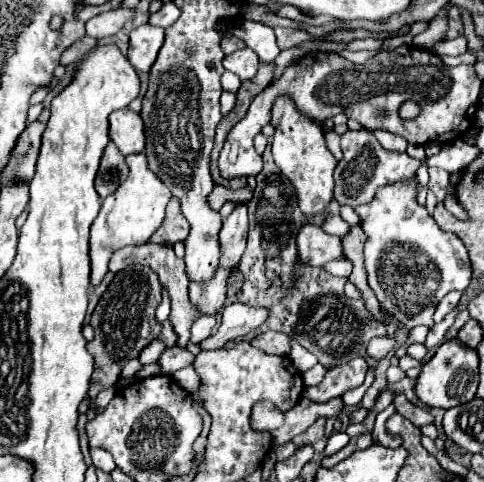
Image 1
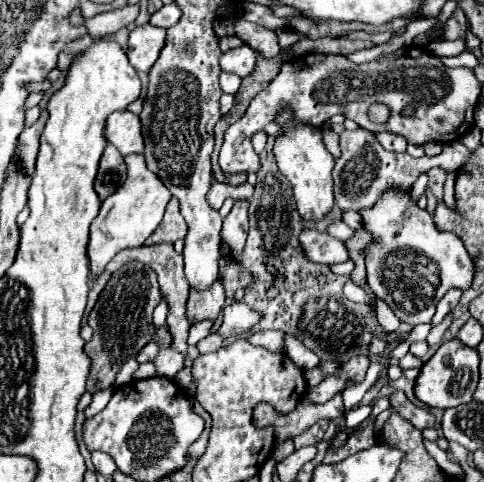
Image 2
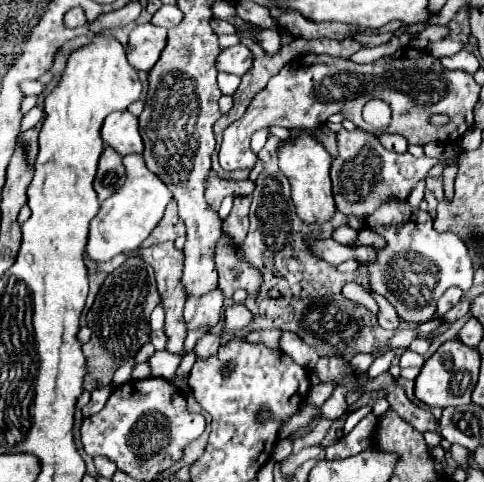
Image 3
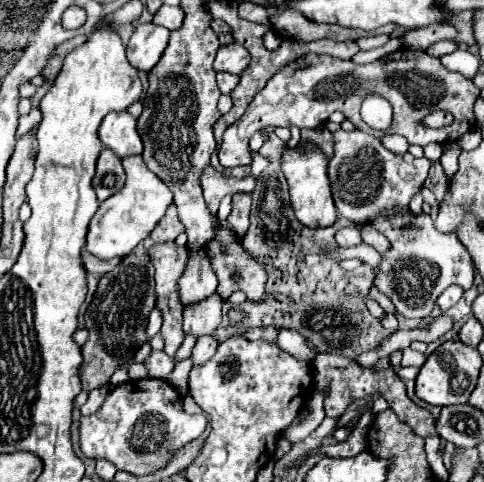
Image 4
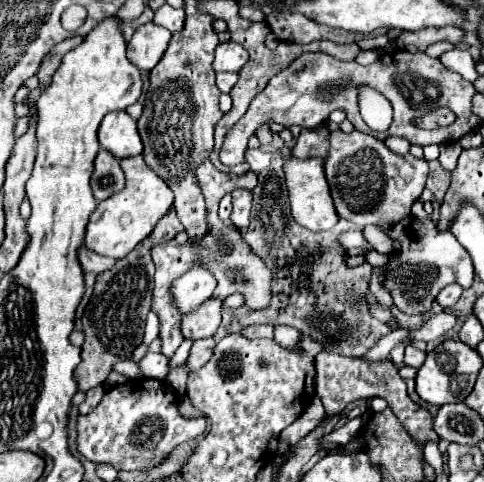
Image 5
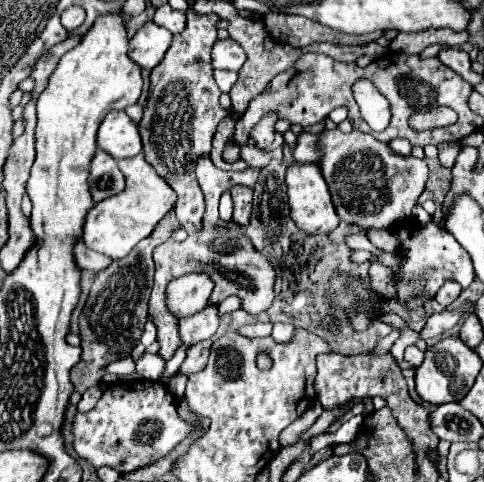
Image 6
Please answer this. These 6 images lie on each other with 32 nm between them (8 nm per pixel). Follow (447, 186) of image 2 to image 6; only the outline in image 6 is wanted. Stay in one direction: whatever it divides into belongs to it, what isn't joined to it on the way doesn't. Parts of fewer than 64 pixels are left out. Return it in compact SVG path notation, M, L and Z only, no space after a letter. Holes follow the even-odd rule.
M443 142L438 146L438 159L443 166L452 168L454 162L462 149L459 142Z

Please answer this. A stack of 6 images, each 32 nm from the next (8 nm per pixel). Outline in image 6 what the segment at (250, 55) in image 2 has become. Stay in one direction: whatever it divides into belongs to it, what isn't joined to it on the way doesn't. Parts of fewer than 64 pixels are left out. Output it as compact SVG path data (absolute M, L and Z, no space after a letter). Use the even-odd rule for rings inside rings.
M218 38L216 44L212 46L212 66L214 68L240 70L244 60L246 60L244 50L232 38L224 38L224 40Z

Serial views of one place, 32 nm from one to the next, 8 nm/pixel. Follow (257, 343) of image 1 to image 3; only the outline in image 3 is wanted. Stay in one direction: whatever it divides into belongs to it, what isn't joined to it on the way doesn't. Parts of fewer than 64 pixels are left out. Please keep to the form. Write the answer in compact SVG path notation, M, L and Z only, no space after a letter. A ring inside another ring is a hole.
M270 328L270 330L252 330L246 336L248 342L262 342L262 344L268 344L268 346L274 346L274 348L278 348L278 338L280 338L280 332L276 328Z

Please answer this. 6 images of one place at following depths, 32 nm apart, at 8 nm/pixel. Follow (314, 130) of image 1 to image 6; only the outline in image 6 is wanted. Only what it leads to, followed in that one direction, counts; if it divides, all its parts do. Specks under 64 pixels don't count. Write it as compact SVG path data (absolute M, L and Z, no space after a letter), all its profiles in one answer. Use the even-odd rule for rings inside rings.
M294 162L286 172L286 186L288 186L290 216L296 222L296 226L302 228L306 234L330 232L340 224L340 218L338 218L338 214L332 206L328 186L322 178L318 164L298 164L298 162Z

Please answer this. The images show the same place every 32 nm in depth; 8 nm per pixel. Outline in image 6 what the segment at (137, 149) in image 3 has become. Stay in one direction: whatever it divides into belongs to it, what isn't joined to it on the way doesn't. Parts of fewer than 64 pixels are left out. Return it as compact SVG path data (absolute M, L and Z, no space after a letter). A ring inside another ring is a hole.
M108 112L98 128L98 148L108 152L114 160L132 158L142 152L138 126L126 112Z

